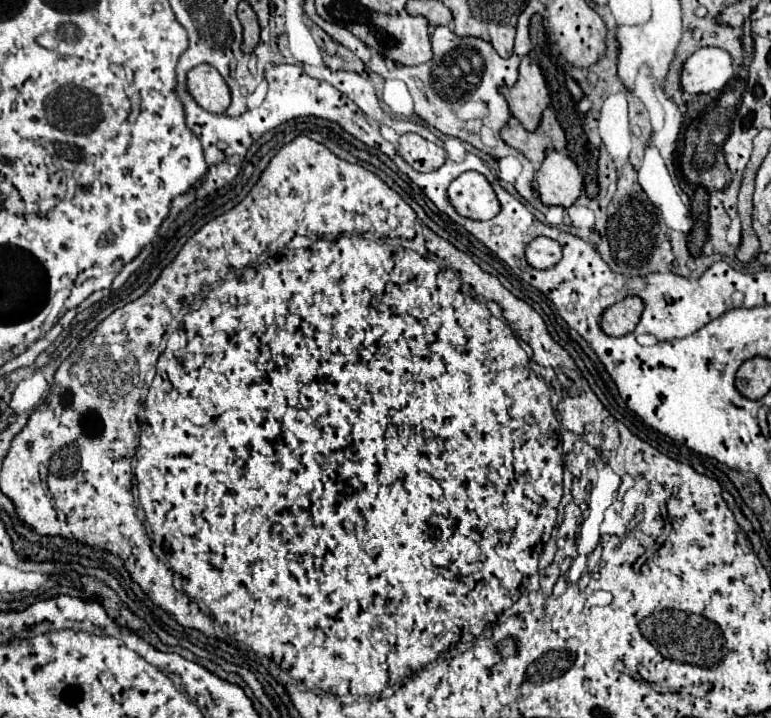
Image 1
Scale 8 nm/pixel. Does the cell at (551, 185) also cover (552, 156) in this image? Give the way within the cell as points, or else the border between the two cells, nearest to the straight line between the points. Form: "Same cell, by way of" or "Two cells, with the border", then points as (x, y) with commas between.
Same cell, by way of (555, 171)

